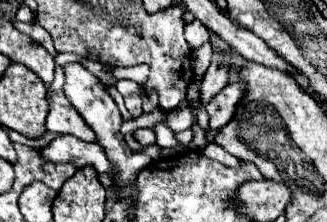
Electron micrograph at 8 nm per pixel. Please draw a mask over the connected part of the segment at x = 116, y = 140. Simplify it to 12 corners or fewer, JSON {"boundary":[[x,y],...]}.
{"boundary":[[66,64],[62,92],[116,166],[126,186],[160,158],[160,146],[128,152],[122,116],[102,82],[80,64]]}

